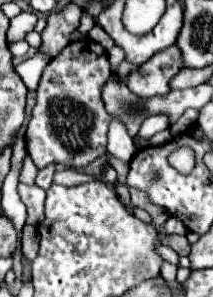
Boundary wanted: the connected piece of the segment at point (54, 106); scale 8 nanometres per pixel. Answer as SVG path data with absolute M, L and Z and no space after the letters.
M89 38L69 44L47 64L37 86L33 118L25 132L25 148L37 168L45 168L49 162L83 168L95 158L105 156L109 114L101 90L109 74L107 52Z

